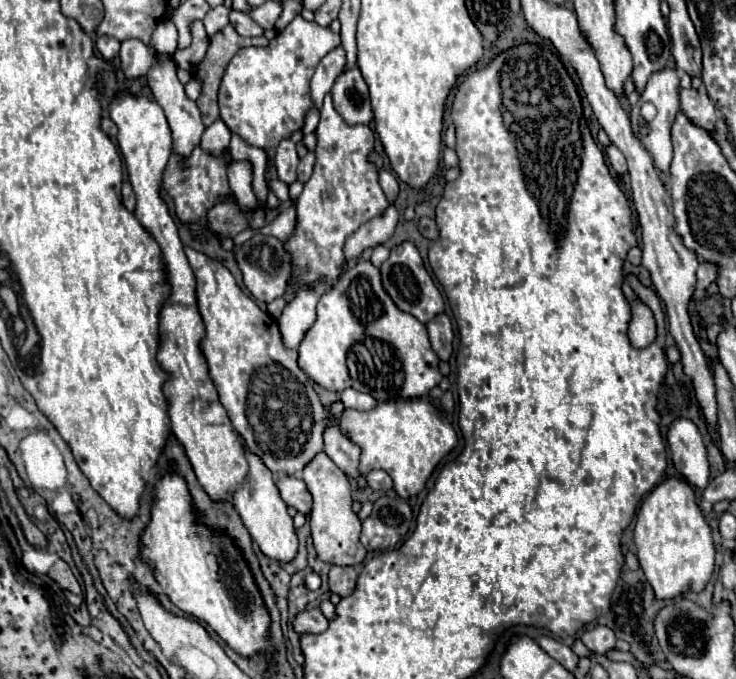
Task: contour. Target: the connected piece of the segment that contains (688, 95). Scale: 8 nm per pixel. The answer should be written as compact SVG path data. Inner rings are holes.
M680 89L680 101L682 101L680 109L688 113L688 117L696 121L696 125L708 129L710 133L714 131L716 109L714 109L714 103L710 103L710 99L704 93L696 89Z

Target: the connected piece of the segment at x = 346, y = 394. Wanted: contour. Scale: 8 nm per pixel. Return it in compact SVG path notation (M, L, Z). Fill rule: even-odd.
M346 389L346 391L342 391L340 399L342 399L342 403L344 403L346 407L358 409L358 411L372 411L372 409L378 405L372 395L360 393L360 391L356 391L356 389Z

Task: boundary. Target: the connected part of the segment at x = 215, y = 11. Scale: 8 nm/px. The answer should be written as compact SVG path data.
M218 5L218 7L212 7L208 11L208 15L204 17L204 27L208 31L208 35L220 31L224 25L228 25L228 9L224 5Z

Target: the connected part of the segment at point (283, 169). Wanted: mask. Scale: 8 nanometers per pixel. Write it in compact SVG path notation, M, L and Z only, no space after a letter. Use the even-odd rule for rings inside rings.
M284 139L278 145L274 163L278 169L278 177L286 181L288 185L292 185L296 181L296 169L298 169L298 153L296 153L296 145L292 139Z

